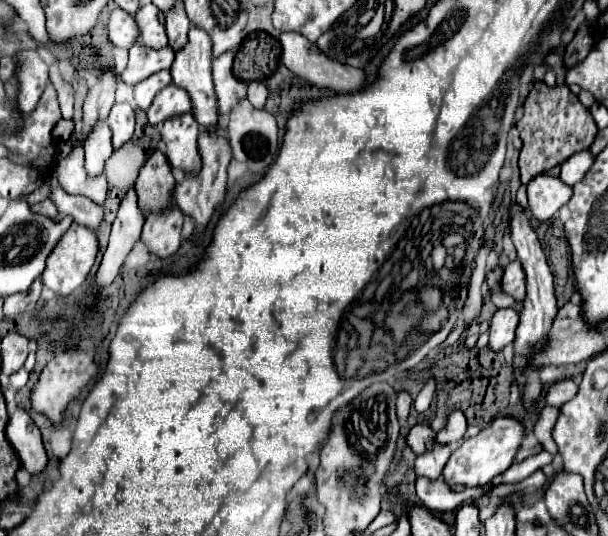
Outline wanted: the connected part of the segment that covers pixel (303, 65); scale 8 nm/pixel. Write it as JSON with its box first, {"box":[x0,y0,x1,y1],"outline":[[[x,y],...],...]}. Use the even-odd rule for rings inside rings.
{"box":[279,32,367,92],"outline":[[[283,32],[279,37],[282,52],[280,56],[280,63],[285,64],[295,76],[303,78],[303,80],[311,80],[311,84],[315,86],[327,86],[329,90],[335,90],[335,92],[357,92],[365,86],[367,82],[367,74],[359,68],[353,68],[353,66],[343,66],[331,58],[327,58],[323,52],[319,52],[317,44],[311,44],[307,42],[307,38],[303,38],[303,35],[296,32]]]}

